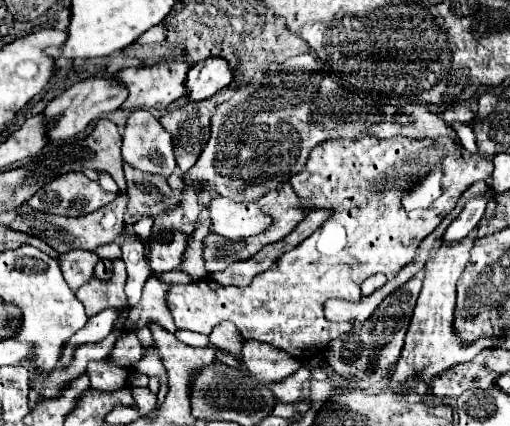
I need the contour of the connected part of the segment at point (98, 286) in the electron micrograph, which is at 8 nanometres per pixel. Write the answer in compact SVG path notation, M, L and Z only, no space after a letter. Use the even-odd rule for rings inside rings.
M122 259L114 261L114 277L110 283L102 283L98 279L92 279L90 283L82 285L82 289L76 291L76 297L86 307L86 315L92 317L100 313L106 307L124 307L126 305L126 267Z

